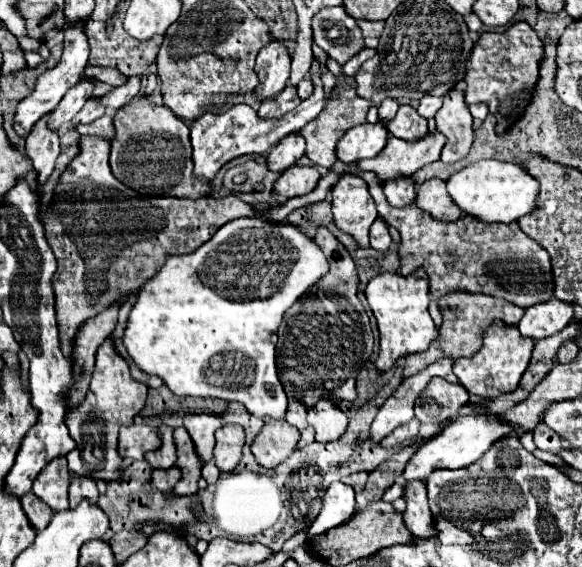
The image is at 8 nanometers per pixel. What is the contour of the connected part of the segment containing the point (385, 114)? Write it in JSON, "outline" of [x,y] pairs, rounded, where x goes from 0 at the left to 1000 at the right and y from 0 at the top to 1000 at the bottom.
{"outline":[[[658,178],[658,182],[651,185],[651,213],[655,213],[655,217],[672,213],[672,206],[679,206],[682,192],[686,192],[686,185],[682,185],[679,178]]]}

